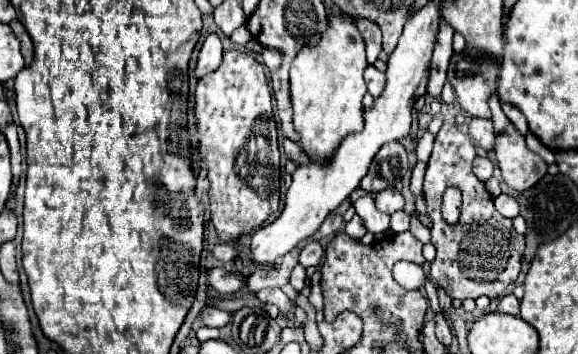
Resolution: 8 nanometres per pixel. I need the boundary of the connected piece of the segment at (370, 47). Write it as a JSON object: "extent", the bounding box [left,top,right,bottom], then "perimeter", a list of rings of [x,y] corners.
{"extent":[352,18,382,64],"perimeter":[[[352,18],[358,32],[362,34],[364,38],[364,44],[366,44],[366,56],[368,56],[368,62],[374,64],[380,50],[382,50],[382,34],[378,30],[378,26],[366,18]]]}

